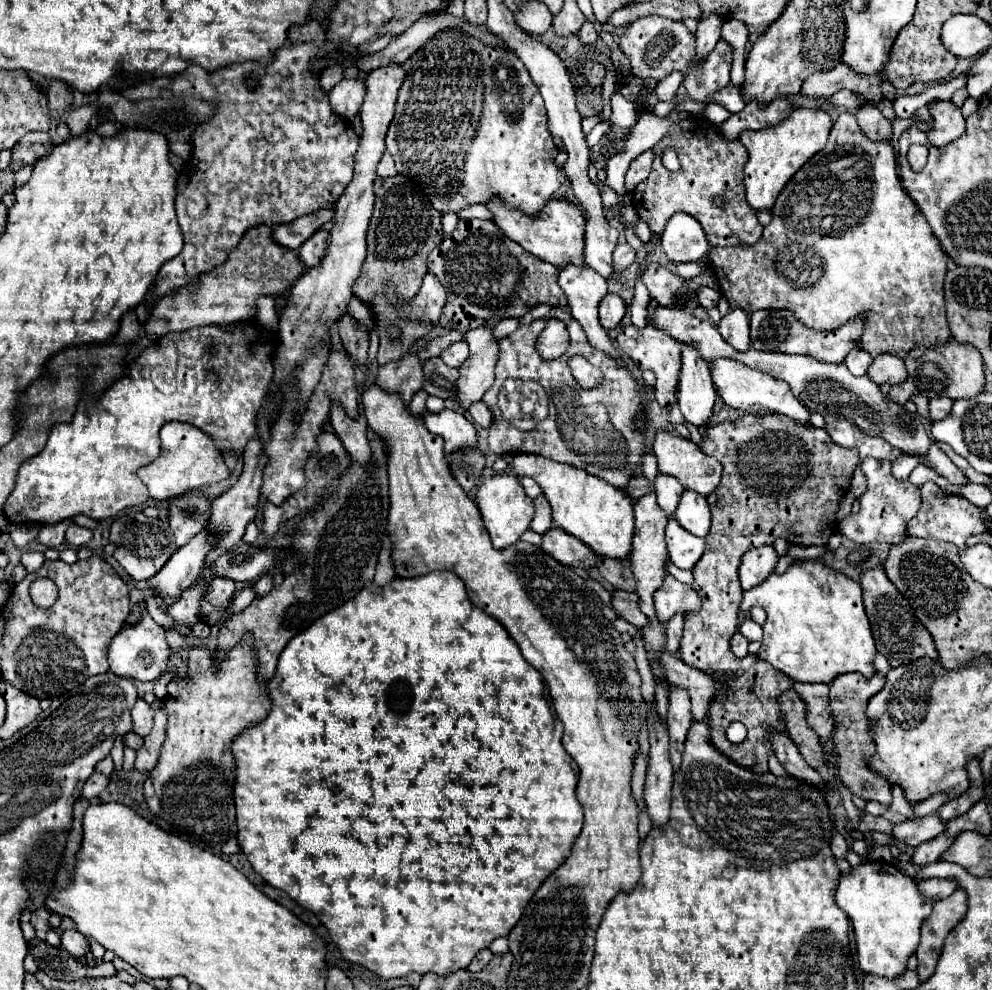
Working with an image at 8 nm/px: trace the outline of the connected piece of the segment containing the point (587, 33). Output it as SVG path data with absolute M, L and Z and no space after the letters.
M585 22L583 26L581 26L581 30L579 30L579 40L581 40L581 44L583 46L589 46L589 48L593 48L595 44L597 44L597 32L595 32L595 26L593 26L593 22Z

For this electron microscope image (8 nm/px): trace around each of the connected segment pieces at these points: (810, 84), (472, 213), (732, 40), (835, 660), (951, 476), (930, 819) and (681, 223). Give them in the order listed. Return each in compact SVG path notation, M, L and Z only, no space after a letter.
M837 64L833 70L827 72L817 72L809 76L803 82L801 96L803 98L827 98L833 96L839 90L853 90L853 92L863 92L867 100L879 102L879 78L877 76L855 76L845 64Z
M473 206L473 208L465 208L463 214L459 214L461 218L479 218L479 220L493 220L493 214L485 208L485 206Z
M725 20L723 24L723 32L721 36L739 52L745 50L745 44L747 44L747 38L749 38L749 30L743 22L737 22L737 20Z
M795 560L787 572L777 574L773 572L763 584L744 592L740 604L740 611L746 612L751 606L761 606L767 612L767 622L763 626L763 646L759 650L759 658L769 662L773 668L781 670L795 682L823 682L831 684L837 676L847 672L861 672L863 676L871 678L875 674L873 658L875 658L875 644L873 634L869 628L869 620L865 614L861 586L859 582L851 580L849 576L817 562L817 560Z
M937 444L931 446L929 462L931 462L931 466L939 472L939 476L947 478L949 482L953 482L953 484L965 484L965 482L967 482L967 478L963 476L963 472L957 470L957 466L947 458L947 454L945 454Z
M927 814L923 818L905 820L893 826L893 836L899 842L905 842L909 846L919 846L921 842L927 842L935 836L945 832L945 822L939 818L939 814Z
M675 214L661 234L661 248L675 264L697 262L707 254L709 242L693 216Z

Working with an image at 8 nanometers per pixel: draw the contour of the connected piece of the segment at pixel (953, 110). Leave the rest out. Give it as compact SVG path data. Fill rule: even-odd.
M935 100L929 104L929 112L933 116L933 128L927 132L927 136L933 146L947 146L965 134L965 118L953 102Z

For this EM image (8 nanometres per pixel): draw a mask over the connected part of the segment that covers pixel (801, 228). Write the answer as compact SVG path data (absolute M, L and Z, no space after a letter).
M843 112L837 122L831 128L829 142L823 152L817 152L807 164L801 166L801 170L793 176L793 180L783 188L779 194L771 214L773 222L763 230L763 236L753 246L739 246L739 248L713 248L711 250L711 268L719 280L719 290L727 296L727 302L731 308L741 308L747 314L753 314L757 310L791 310L795 318L815 330L815 332L827 332L835 330L849 320L857 318L857 314L863 318L865 328L859 340L859 346L869 352L873 358L879 354L893 354L893 356L907 356L915 346L943 346L951 340L951 330L947 326L945 318L945 300L943 300L943 280L949 264L949 256L941 250L939 240L931 232L931 226L927 224L923 212L919 212L919 206L903 192L899 180L897 180L897 164L895 164L895 150L889 142L871 142L859 128L855 114Z

